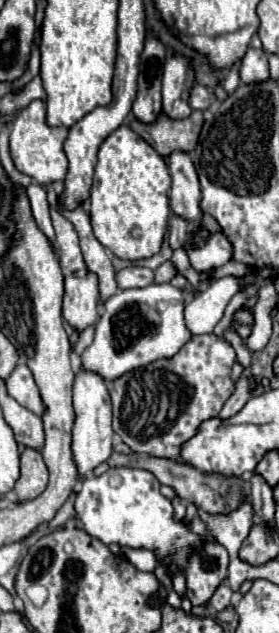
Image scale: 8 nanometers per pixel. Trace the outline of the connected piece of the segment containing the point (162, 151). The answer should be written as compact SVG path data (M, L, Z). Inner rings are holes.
M194 110L190 118L182 118L182 120L166 118L166 114L160 112L160 116L150 124L132 118L130 128L136 134L140 134L160 156L168 156L174 150L184 150L184 152L194 150L202 122L204 122L202 112L198 110Z

